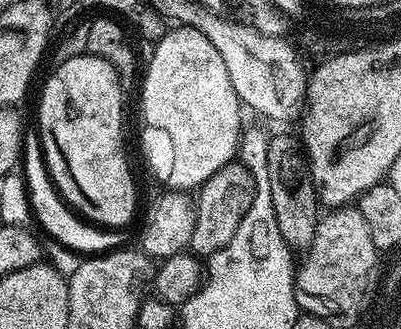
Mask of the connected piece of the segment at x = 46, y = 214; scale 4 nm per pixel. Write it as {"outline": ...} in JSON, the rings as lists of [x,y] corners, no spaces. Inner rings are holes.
{"outline":[[[32,128],[25,131],[22,174],[25,179],[25,186],[28,189],[29,209],[33,219],[35,222],[37,220],[41,228],[58,243],[70,250],[84,252],[82,254],[86,256],[104,254],[125,245],[123,231],[101,228],[86,221],[83,217],[76,214],[60,196],[48,174],[43,150],[40,146],[39,133]],[[37,178],[40,178],[42,184],[36,184]]]}

